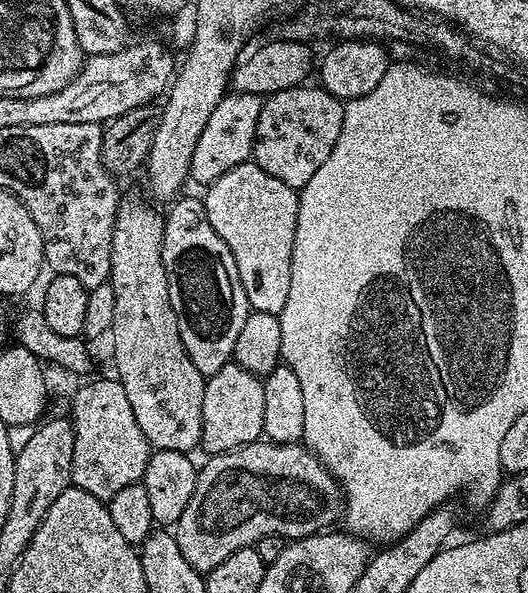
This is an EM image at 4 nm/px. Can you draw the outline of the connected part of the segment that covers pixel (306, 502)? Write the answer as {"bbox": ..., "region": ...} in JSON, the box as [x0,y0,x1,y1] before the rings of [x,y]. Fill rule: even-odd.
{"bbox":[176,439,344,574],"region":[[[259,439],[242,445],[239,449],[233,449],[227,453],[215,453],[209,458],[210,462],[204,464],[198,470],[198,478],[196,479],[196,491],[192,491],[192,499],[188,499],[188,507],[184,507],[184,515],[180,515],[176,526],[176,536],[178,538],[178,546],[184,559],[188,559],[188,563],[192,563],[192,567],[200,574],[208,574],[216,567],[220,567],[220,563],[224,563],[224,559],[228,559],[228,555],[232,555],[232,551],[240,551],[257,546],[260,539],[265,537],[281,537],[283,539],[297,539],[299,537],[313,537],[315,533],[320,533],[331,528],[330,525],[334,520],[341,518],[344,513],[344,494],[342,486],[338,480],[328,472],[322,462],[306,448],[305,444],[295,443],[292,445],[281,445],[269,439]]]}

